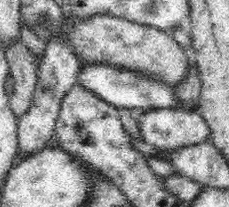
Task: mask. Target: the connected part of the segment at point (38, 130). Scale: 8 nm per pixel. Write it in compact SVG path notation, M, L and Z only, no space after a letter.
M57 35L47 40L45 53L38 61L37 83L33 92L31 107L18 120L18 154L29 157L43 151L47 142L56 135L56 121L59 115L61 101L70 89L77 83L80 59L70 47L64 35Z

